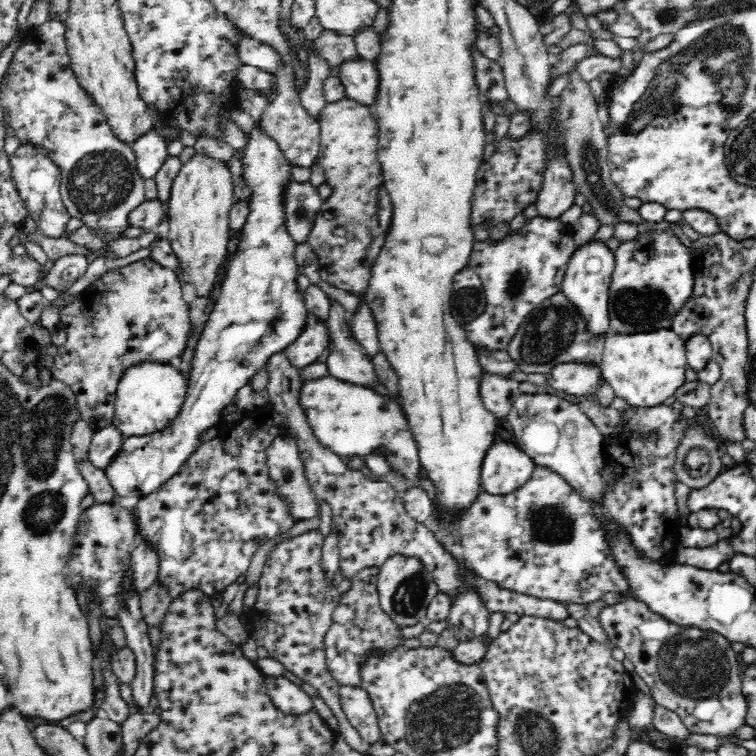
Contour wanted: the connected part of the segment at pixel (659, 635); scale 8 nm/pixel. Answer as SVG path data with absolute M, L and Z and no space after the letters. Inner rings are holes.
M633 598L606 606L598 618L608 637L608 644L624 652L626 659L634 665L636 678L652 689L654 702L678 713L689 733L710 735L710 738L716 736L718 739L734 737L734 734L747 724L748 699L742 690L744 674L740 674L737 654L732 649L732 643L724 636L677 626Z

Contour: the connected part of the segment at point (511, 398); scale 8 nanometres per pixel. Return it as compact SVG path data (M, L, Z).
M484 372L479 385L483 405L496 418L506 417L516 398L521 396L519 382L501 374Z

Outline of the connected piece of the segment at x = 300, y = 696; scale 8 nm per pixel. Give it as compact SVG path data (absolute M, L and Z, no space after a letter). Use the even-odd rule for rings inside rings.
M263 676L267 695L277 709L293 715L303 714L313 706L313 698L284 676Z

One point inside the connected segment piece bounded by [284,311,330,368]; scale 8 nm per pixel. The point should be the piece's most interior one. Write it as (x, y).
(306, 348)

